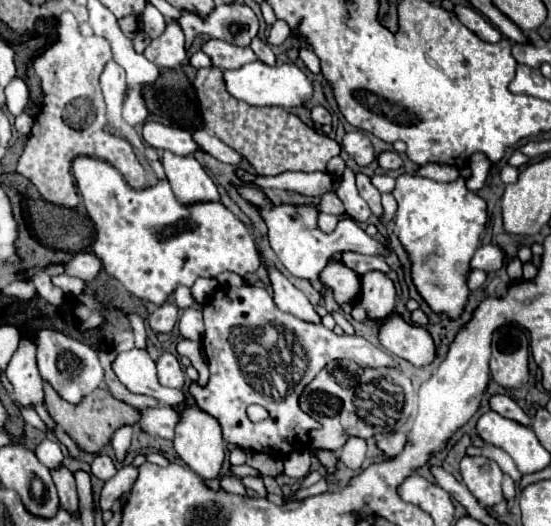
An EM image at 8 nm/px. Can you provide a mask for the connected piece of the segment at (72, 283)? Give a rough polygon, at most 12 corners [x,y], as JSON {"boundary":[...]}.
{"boundary":[[67,274],[53,276],[51,282],[65,294],[83,294],[85,282]]}

